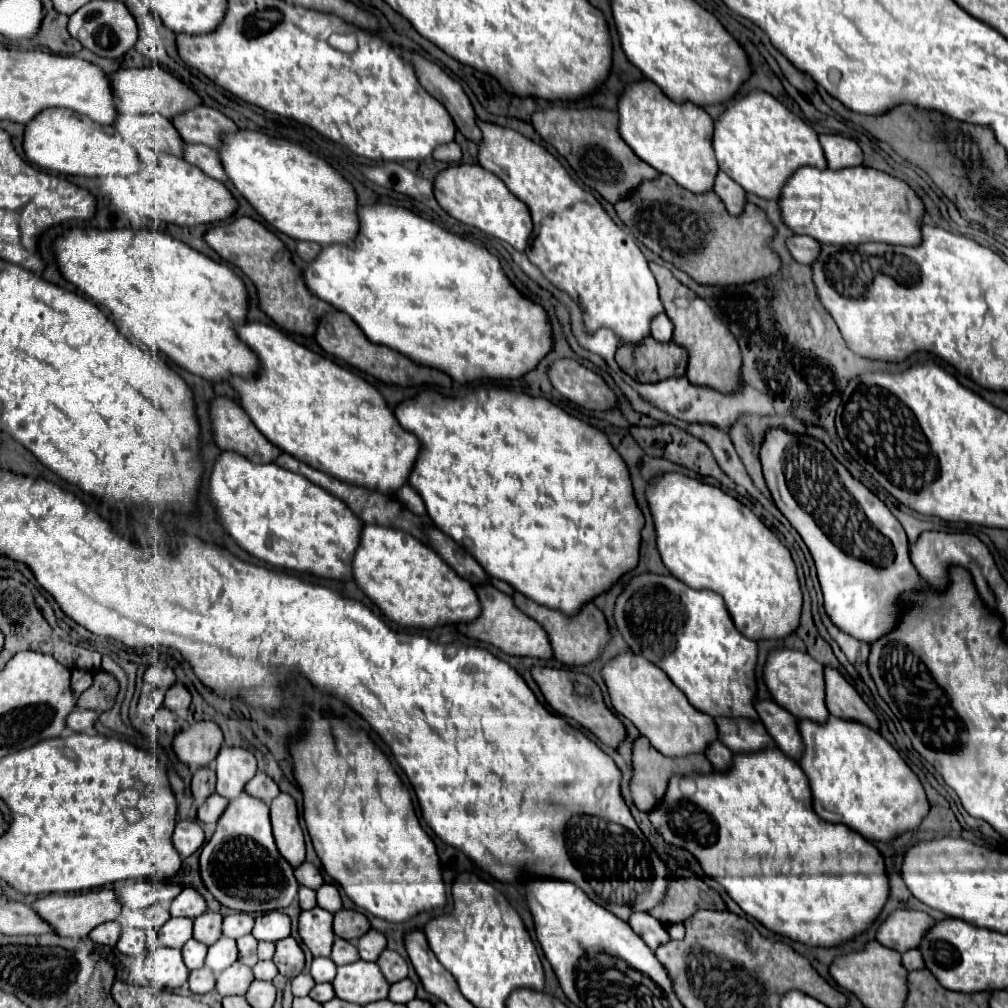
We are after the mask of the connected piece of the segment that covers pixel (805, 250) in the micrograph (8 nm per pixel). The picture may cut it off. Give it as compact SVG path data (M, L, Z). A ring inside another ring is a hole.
M806 235L790 237L786 241L786 247L792 253L792 257L802 265L810 265L812 261L816 261L816 257L820 257L820 243Z

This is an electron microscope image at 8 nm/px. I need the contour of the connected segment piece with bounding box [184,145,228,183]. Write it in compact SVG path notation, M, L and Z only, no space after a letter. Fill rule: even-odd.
M188 145L184 159L188 163L196 165L198 169L202 169L206 175L210 175L218 181L224 181L224 183L228 181L224 167L220 165L220 155L218 155L216 149L210 149L210 147L204 147L204 145Z

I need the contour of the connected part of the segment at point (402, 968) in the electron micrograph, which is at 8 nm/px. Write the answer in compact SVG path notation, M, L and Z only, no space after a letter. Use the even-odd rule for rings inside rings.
M386 949L386 951L380 955L378 967L380 967L380 971L384 973L384 977L388 977L390 983L402 981L402 979L408 975L408 963L406 963L396 951L390 951L390 949Z

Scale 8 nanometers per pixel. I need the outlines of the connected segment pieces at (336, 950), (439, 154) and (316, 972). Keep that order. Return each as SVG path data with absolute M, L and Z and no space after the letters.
M336 937L330 959L332 959L336 965L348 965L348 963L352 963L352 961L360 961L360 955L358 955L358 949L356 949L356 943Z
M450 141L448 145L438 145L436 147L436 153L432 153L434 159L440 159L440 161L446 161L446 163L456 163L460 161L462 153L460 153L460 147L456 141Z
M318 957L314 959L310 973L316 983L332 983L336 977L336 965L326 957Z

